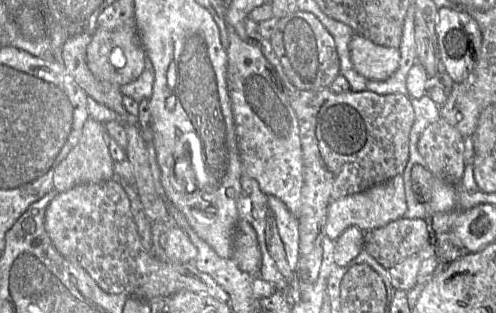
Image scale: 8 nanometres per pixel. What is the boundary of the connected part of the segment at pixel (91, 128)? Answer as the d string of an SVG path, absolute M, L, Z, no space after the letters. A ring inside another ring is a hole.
M89 118L84 125L79 143L55 171L54 189L63 193L81 184L94 184L115 179L114 161L109 150L110 138L102 123Z

